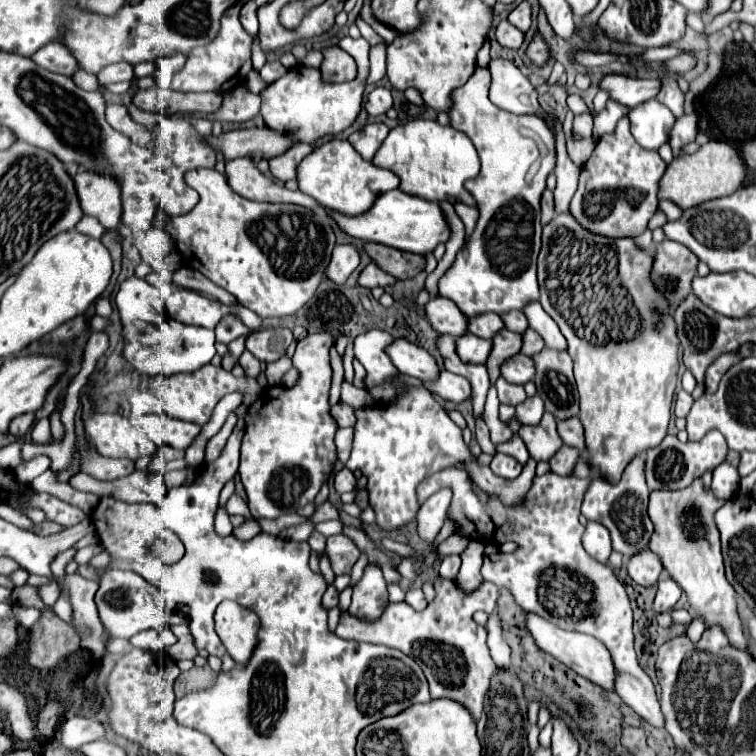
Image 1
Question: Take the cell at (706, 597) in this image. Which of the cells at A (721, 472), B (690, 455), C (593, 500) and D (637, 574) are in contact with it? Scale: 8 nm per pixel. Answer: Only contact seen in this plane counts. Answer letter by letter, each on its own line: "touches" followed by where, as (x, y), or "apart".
A: touches (716, 496)
B: touches (676, 489)
C: touches (650, 519)
D: touches (658, 558)

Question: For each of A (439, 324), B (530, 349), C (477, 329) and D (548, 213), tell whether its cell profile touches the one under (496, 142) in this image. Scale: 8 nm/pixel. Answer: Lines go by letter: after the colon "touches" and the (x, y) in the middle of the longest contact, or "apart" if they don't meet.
A: touches (454, 304)
B: apart
C: touches (485, 313)
D: touches (539, 207)

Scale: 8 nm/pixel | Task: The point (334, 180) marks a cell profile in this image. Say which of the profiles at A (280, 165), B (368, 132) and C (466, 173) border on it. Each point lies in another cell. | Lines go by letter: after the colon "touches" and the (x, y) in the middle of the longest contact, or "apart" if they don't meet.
A: touches (301, 160)
B: touches (356, 150)
C: touches (388, 170)

